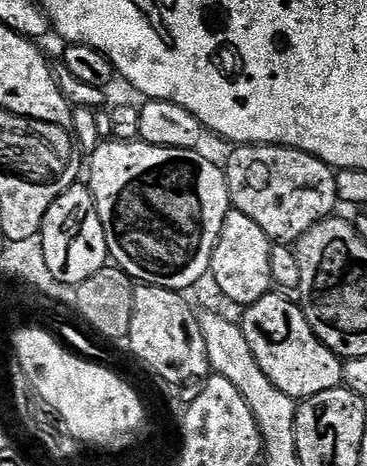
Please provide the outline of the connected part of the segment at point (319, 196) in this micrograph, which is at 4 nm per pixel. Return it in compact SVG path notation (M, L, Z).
M266 144L264 146L237 146L232 149L229 161L224 161L225 181L229 187L229 203L236 211L247 214L251 222L259 222L259 230L269 235L270 241L279 244L296 245L298 238L311 226L334 215L333 207L338 207L335 178L337 172L324 164L317 156L307 154L298 148L288 148L286 144Z

